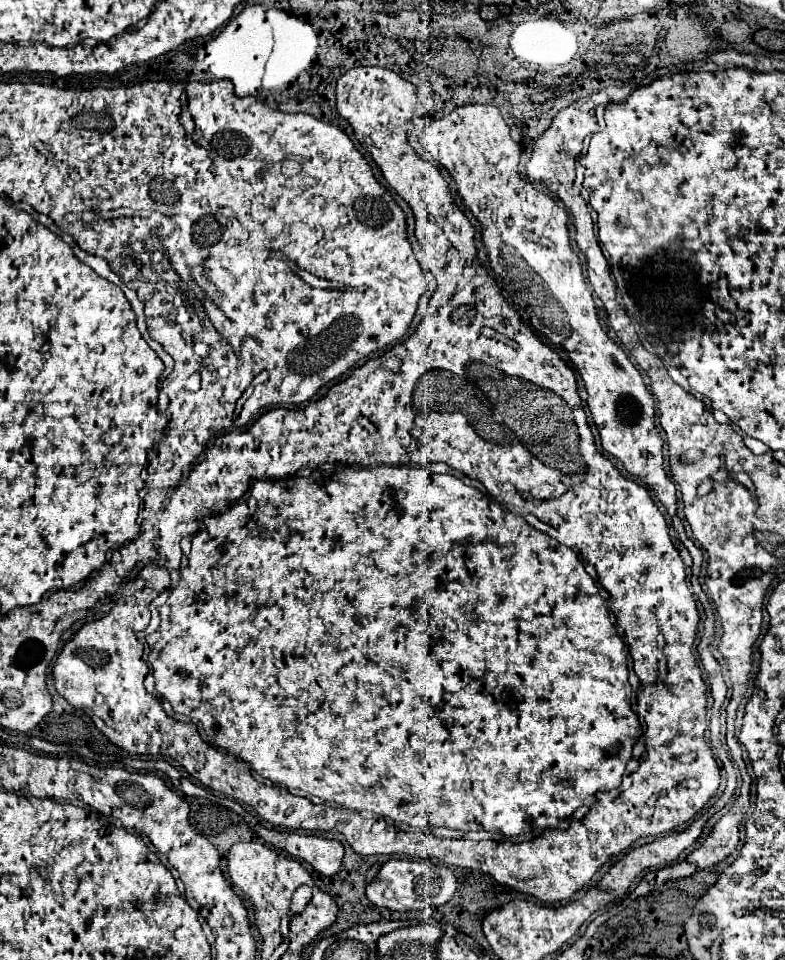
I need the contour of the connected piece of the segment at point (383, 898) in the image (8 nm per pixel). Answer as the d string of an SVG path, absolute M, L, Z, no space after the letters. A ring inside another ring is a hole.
M391 859L381 867L377 881L367 885L367 899L377 907L393 911L421 911L431 905L445 905L455 891L457 879L449 869L437 867L435 863L421 859Z

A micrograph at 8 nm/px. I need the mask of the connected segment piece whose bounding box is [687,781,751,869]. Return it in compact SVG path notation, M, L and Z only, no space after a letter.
M751 781L741 783L739 797L735 799L735 809L723 815L713 827L711 835L693 853L687 855L687 861L695 863L697 869L709 869L719 861L727 859L735 851L739 843L739 823L743 819L741 805L749 801L749 787L751 787Z

